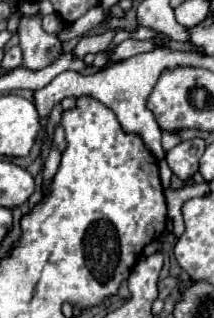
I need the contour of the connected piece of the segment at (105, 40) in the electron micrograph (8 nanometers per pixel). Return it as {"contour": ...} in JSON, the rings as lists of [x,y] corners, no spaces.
{"contour":[[[107,28],[103,34],[87,34],[87,36],[83,36],[77,42],[77,46],[73,48],[73,56],[75,58],[83,58],[87,52],[97,54],[97,52],[105,50],[111,44],[111,40],[115,38],[115,34],[117,34],[115,28]]]}

